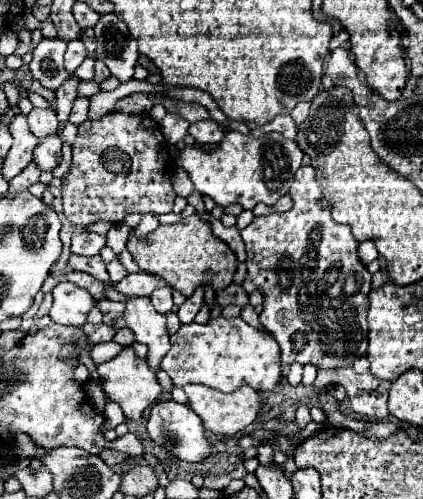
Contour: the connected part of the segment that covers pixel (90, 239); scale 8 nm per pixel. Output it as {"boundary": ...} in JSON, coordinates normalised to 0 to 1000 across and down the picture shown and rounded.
{"boundary":[[[180,463],[170,471],[165,503],[180,511],[227,511],[251,491],[251,479],[232,467],[213,463]]]}

